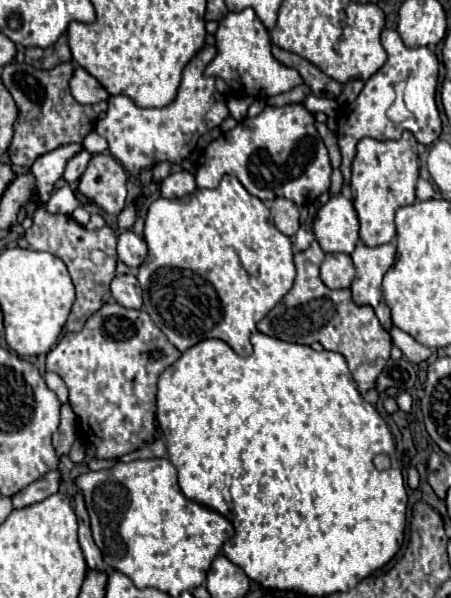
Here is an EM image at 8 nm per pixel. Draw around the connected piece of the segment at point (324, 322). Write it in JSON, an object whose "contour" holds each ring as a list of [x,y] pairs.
{"contour":[[[313,242],[305,252],[295,256],[297,278],[293,288],[285,294],[285,298],[257,324],[257,330],[279,338],[283,342],[295,344],[313,344],[321,342],[325,350],[339,352],[347,358],[353,380],[357,382],[357,390],[365,394],[375,386],[379,374],[383,372],[389,354],[391,354],[391,336],[379,324],[373,308],[361,308],[353,304],[351,290],[333,290],[327,288],[319,278],[319,266],[323,262],[323,250],[317,242]]]}

